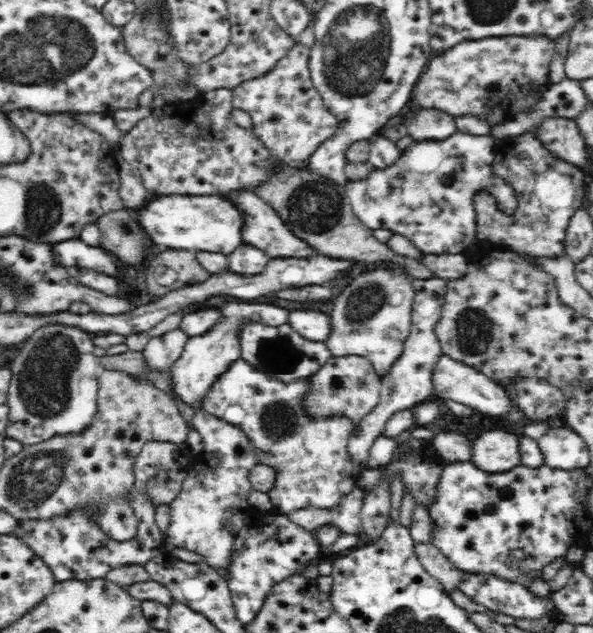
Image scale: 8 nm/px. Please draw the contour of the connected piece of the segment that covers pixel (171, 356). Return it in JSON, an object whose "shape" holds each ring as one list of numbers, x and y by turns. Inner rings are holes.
{"shape":[[180,329,150,338,143,350,147,365,152,370,168,372,182,354,188,340,188,335]]}

